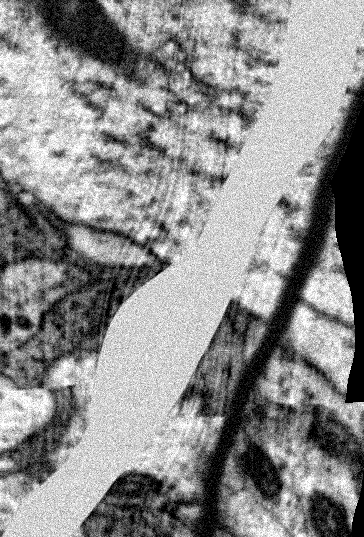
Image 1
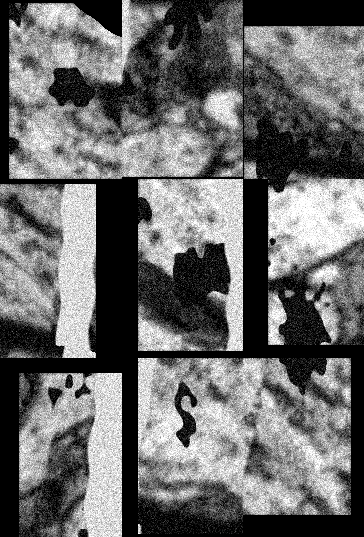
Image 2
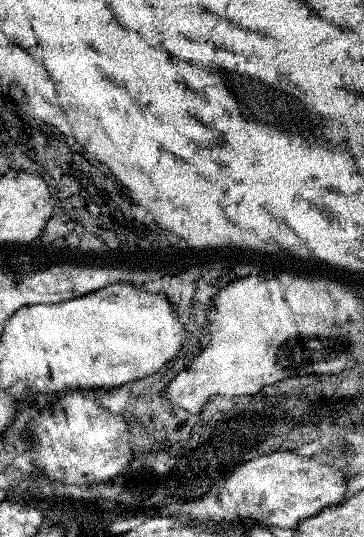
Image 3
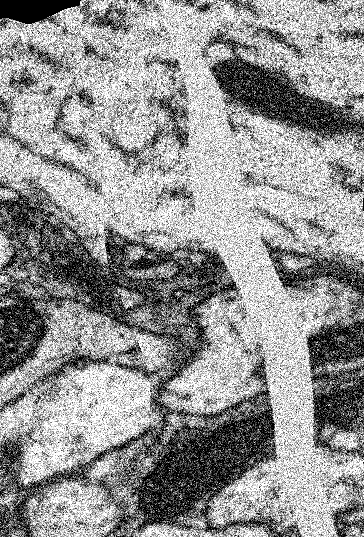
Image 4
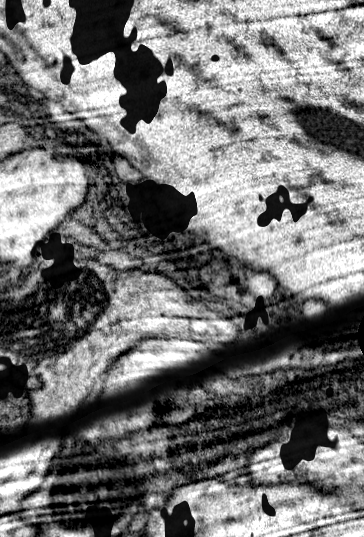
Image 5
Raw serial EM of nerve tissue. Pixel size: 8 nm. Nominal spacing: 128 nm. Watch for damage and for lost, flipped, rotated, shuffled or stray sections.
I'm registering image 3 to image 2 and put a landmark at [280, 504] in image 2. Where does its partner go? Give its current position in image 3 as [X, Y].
[298, 157]

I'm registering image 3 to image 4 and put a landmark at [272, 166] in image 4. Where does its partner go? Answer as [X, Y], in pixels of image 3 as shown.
[303, 214]

